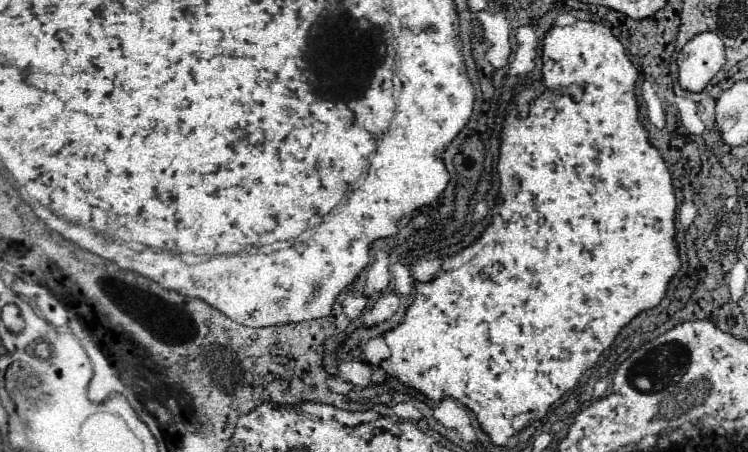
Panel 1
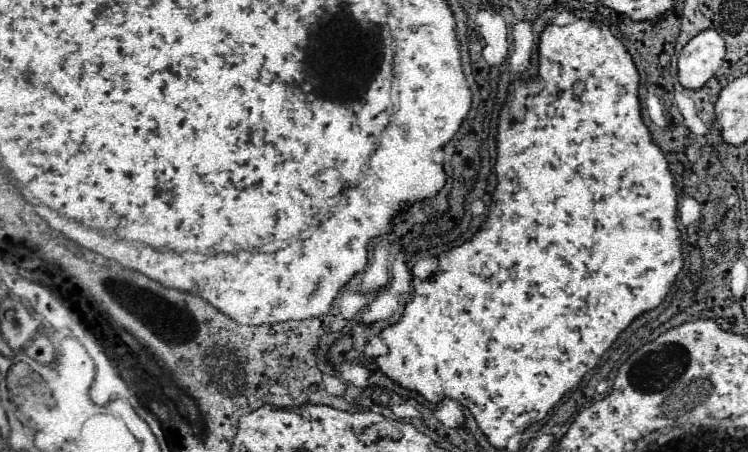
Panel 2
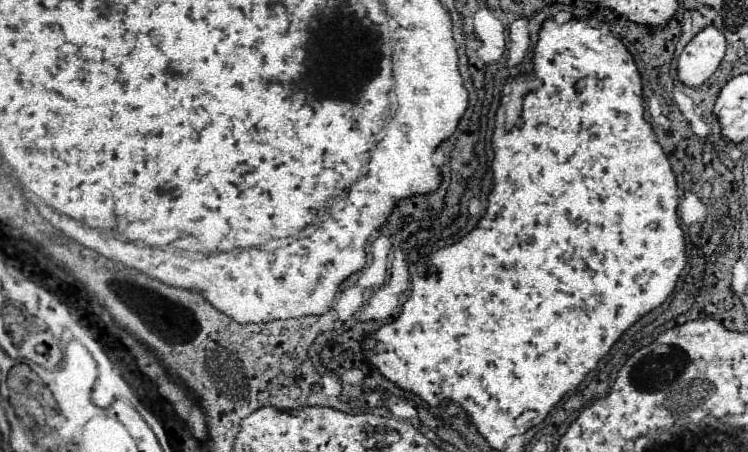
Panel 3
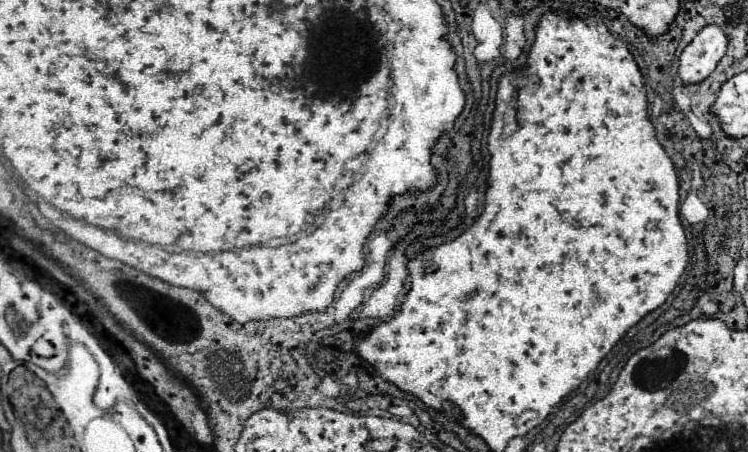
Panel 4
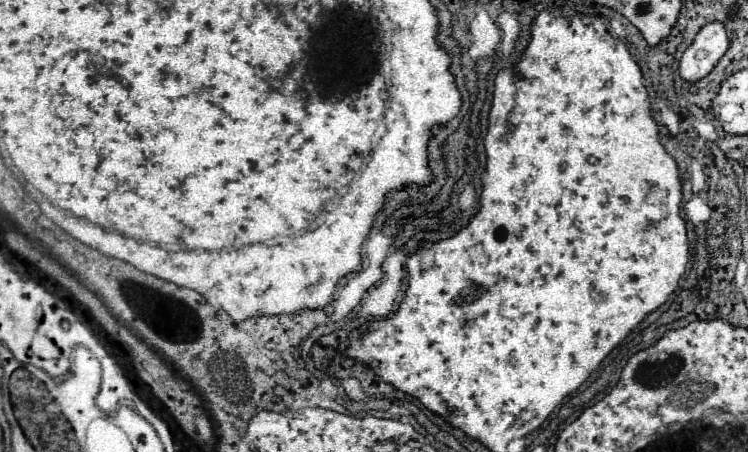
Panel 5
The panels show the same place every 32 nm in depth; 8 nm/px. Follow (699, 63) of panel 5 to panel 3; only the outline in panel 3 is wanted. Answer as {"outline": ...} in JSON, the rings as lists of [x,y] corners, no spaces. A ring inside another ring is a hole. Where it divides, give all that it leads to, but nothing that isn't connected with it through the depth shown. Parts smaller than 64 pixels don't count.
{"outline":[[[714,26],[704,28],[678,56],[678,80],[684,86],[702,86],[718,70],[724,52],[724,36]]]}

